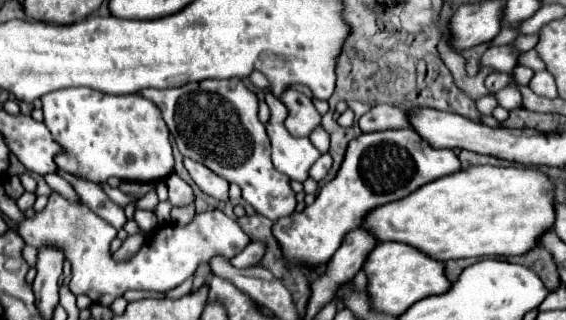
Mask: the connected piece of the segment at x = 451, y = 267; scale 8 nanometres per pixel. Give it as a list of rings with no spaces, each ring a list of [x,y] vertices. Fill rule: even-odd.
[[[449,260],[449,262],[445,262],[445,274],[447,274],[447,278],[451,280],[451,282],[455,282],[457,278],[459,278],[459,274],[467,268],[467,266],[471,266],[475,260]]]

